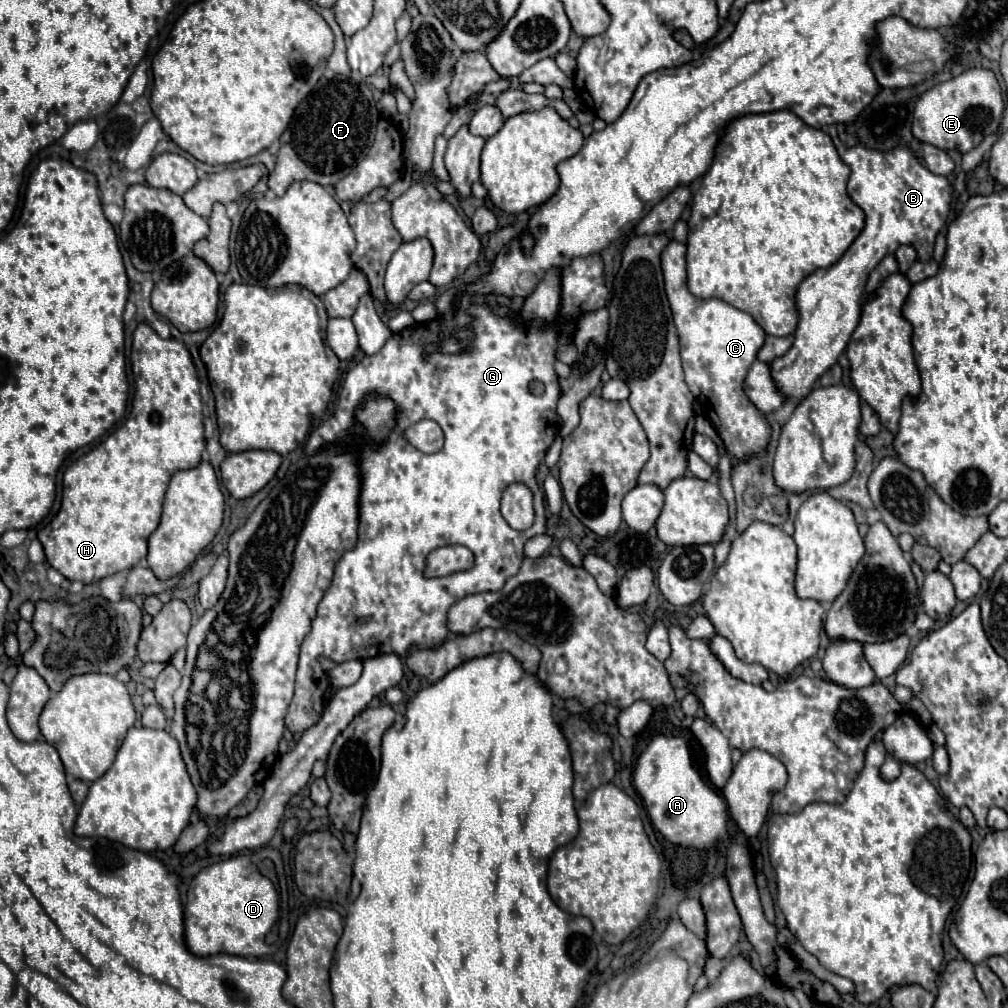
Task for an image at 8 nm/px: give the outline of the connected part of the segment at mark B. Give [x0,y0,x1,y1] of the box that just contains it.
[771,145,953,401]

